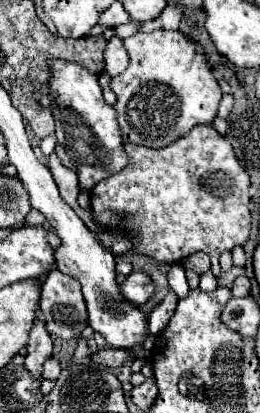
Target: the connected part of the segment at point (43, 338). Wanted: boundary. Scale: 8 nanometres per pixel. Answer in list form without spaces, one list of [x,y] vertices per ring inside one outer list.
[[[36,319],[32,329],[30,329],[30,339],[26,345],[26,363],[24,367],[32,373],[32,377],[40,379],[40,371],[42,371],[42,363],[52,355],[52,339],[50,333],[46,331],[46,325]]]

